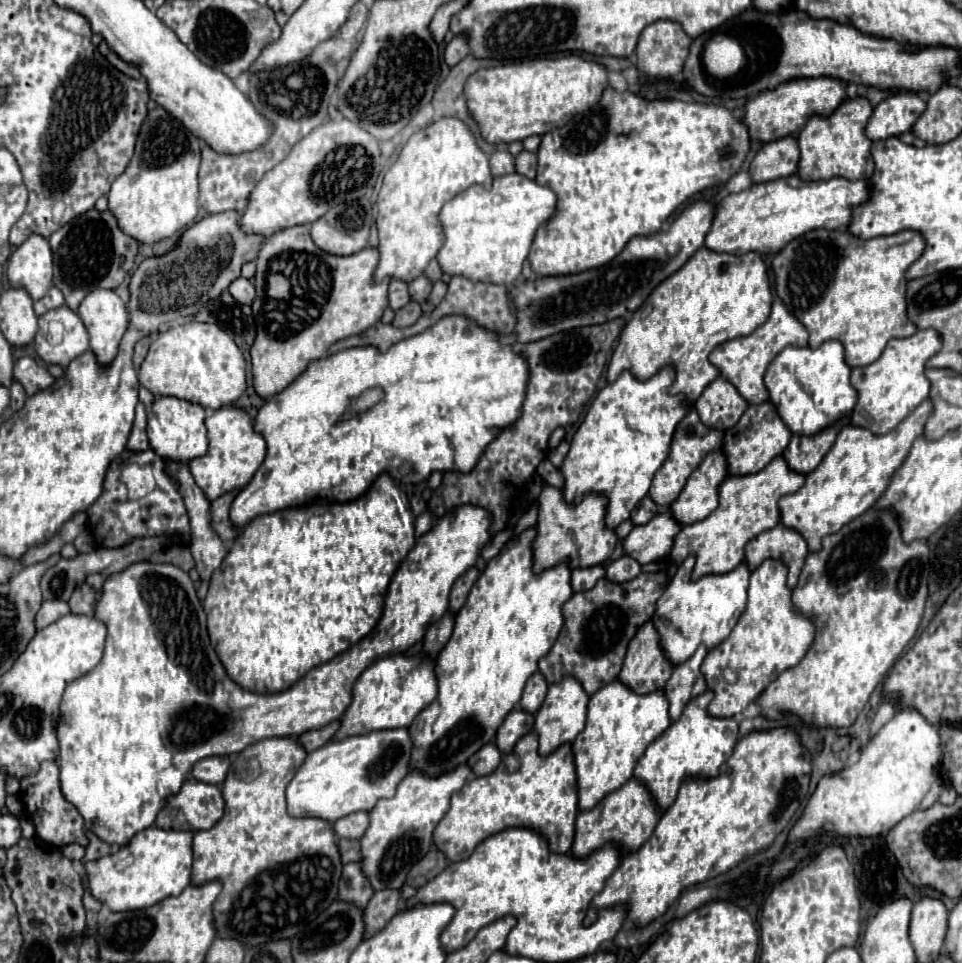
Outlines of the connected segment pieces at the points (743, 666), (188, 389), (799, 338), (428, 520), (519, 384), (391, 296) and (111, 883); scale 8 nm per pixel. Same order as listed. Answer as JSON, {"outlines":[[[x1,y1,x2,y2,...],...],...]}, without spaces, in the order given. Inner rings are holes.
{"outlines":[[[766,559,760,569,750,575,748,587,748,605,744,615,740,615,736,627,716,649,708,651,702,661,702,675,706,679,708,689,714,691,714,699,708,705,708,713,712,717,732,717,746,709,748,703,756,701,764,687,772,681,772,673,776,665,798,665,800,659,810,649,816,627,814,623,798,615,790,601,790,589,786,587,786,565,778,559],[730,667,736,673,736,683,728,683,724,679,724,669]],[[190,321,158,333,138,369,138,381,152,395,172,395,220,409,232,405,246,391,246,361,234,339,218,325]],[[776,297,772,301,772,311,770,317,766,319,764,325,760,325,754,333,746,335,746,337,738,337,738,339,730,339,722,345,718,345,712,353,710,353,710,363,720,371,720,375,724,379,728,379,738,393,748,401,748,403,764,403,768,401,768,391,764,387,764,373,768,369,768,365,772,363,772,359,788,345,794,347,806,347,808,345,808,331,806,327,792,315,788,313,788,309,784,307,784,303]],[[430,511,424,512,422,515,417,517,415,522,415,535,420,537,430,531,434,523,434,516]],[[444,317,440,319,434,327,430,327,424,333,418,333,410,339,404,339,396,345,392,345,386,353,380,353,376,347,356,347,356,349,346,349,340,351,336,355,330,355,326,359,318,359,312,361,306,371,302,375,298,375,282,393,266,399,266,403,260,407,256,419,254,419,254,427,256,433,260,433,266,441,266,459,260,465,260,469,256,471,256,475,250,479,250,483,234,497,232,507,230,507,230,519,232,525,236,529,246,527,254,517,264,515,264,513,272,513,272,511,280,511,280,507,292,507,292,503,308,503,308,499,316,499,316,495,324,497,324,499,336,499,336,503,346,503,348,499,358,499,360,495,364,495,364,491,368,491,368,487,376,481,376,477,380,473,388,473,392,475,392,479,396,481,404,481,404,483,420,483,426,481,430,477,432,471,464,471,468,473,476,461,480,459,480,455,484,453,484,449,488,447,488,443,508,425,512,425,522,409,522,401,524,401,524,393,526,393,526,383,528,383,528,365,526,359,520,353,514,353,510,347,502,347,500,349,500,341,498,335,494,331,486,331,482,327,478,327,476,323,472,323,466,317],[372,387,380,387,384,391,384,397,368,411,348,419,348,421,338,421,338,417,350,407,352,399,360,397,366,389]],[[392,279,390,281,390,287,388,287,388,303,394,311,398,311,400,307,404,307,406,303,410,301,410,295,408,295,408,285,404,281,398,281,398,279]],[[158,827,138,831,118,851,84,863,90,893,110,911,146,909,166,897,180,895,190,885,192,835,192,831,164,831]]]}

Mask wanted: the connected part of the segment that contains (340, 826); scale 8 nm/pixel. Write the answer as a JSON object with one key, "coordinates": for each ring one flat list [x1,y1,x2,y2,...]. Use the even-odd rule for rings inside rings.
{"coordinates":[[358,811,358,813,352,813,352,815,346,815,338,821,332,823,332,829,336,831,338,837,344,837,344,839,360,839,362,833,366,831,368,827,368,813,366,811]]}

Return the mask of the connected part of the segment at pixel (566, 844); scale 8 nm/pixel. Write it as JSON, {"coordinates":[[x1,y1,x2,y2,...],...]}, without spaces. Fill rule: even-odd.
{"coordinates":[[536,733,524,735,512,753,504,755,500,767,486,777,468,781,452,795,450,809,432,833,432,843,448,861,468,859,476,845,494,833,510,827,526,827,548,839,548,849,560,855,570,851,574,839,574,819,578,815,576,769,570,745,558,747,548,757,536,753]]}

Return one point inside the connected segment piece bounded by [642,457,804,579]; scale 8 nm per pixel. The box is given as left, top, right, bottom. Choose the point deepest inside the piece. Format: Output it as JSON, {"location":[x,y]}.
{"location":[748,505]}

